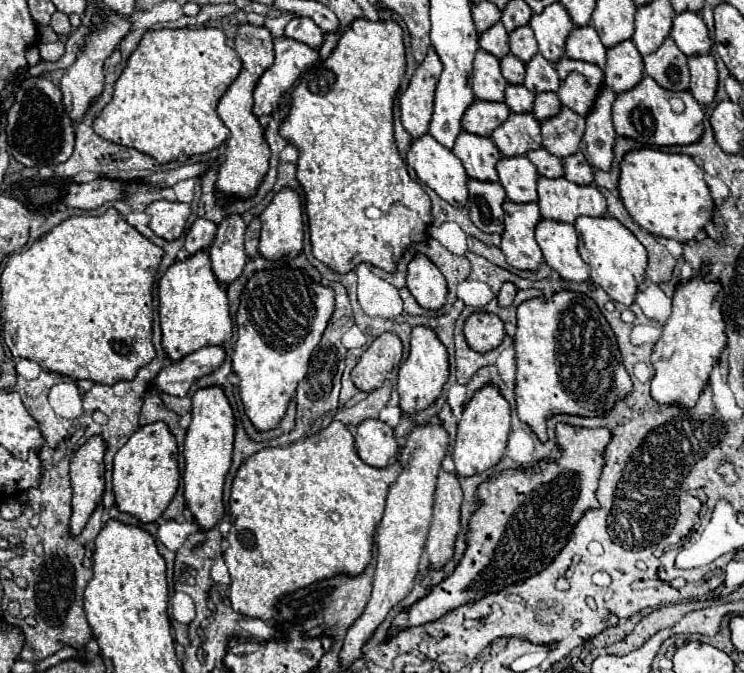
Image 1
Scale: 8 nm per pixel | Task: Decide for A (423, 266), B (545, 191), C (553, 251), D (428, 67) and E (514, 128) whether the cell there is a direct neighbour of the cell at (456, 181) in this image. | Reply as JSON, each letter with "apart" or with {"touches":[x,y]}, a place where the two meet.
{"A":"apart","B":"apart","C":"apart","D":{"touches":[420,135]},"E":"apart"}

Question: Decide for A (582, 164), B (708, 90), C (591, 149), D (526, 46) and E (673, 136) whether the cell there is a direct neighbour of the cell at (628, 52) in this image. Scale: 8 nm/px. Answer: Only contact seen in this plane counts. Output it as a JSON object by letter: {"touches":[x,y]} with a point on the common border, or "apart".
{"A":"apart","B":"apart","C":{"touches":[610,87]},"D":"apart","E":{"touches":[632,87]}}

